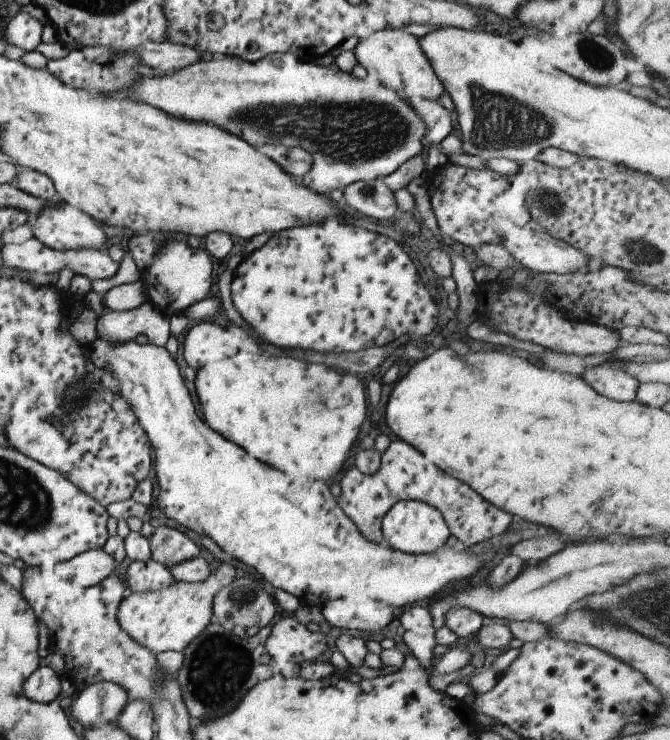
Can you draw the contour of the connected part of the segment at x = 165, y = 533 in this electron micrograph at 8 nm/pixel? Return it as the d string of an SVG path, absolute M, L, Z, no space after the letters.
M159 525L149 537L151 558L164 566L198 557L200 548L186 534L168 525Z

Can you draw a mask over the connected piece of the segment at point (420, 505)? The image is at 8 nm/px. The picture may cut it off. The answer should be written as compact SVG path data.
M418 500L398 501L382 519L382 535L386 545L412 553L430 554L440 550L450 537L450 528L438 508Z

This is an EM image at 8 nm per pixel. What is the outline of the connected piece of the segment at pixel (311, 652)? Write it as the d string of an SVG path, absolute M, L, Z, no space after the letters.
M280 617L277 622L273 623L272 630L266 639L266 652L272 658L281 661L288 660L288 662L294 662L301 667L304 662L318 660L326 650L328 650L328 642L321 637L320 633L311 632L306 625L300 625L294 620L284 620Z

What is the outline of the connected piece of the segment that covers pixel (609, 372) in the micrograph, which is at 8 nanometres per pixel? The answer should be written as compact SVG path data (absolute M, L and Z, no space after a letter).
M599 367L585 370L580 376L584 376L584 380L590 382L592 388L596 388L602 396L612 398L612 400L634 400L636 398L636 390L638 390L639 382L622 372L610 367Z

